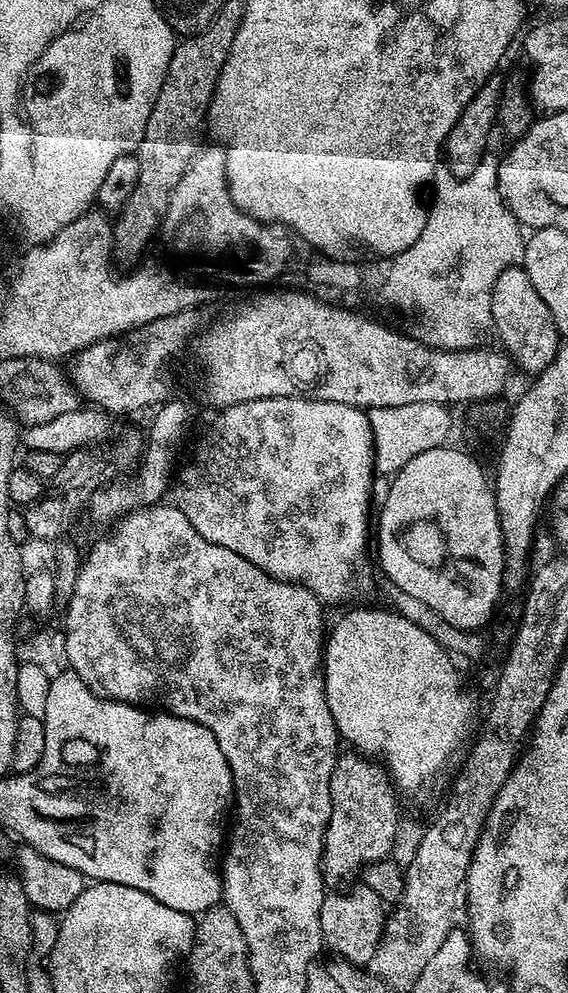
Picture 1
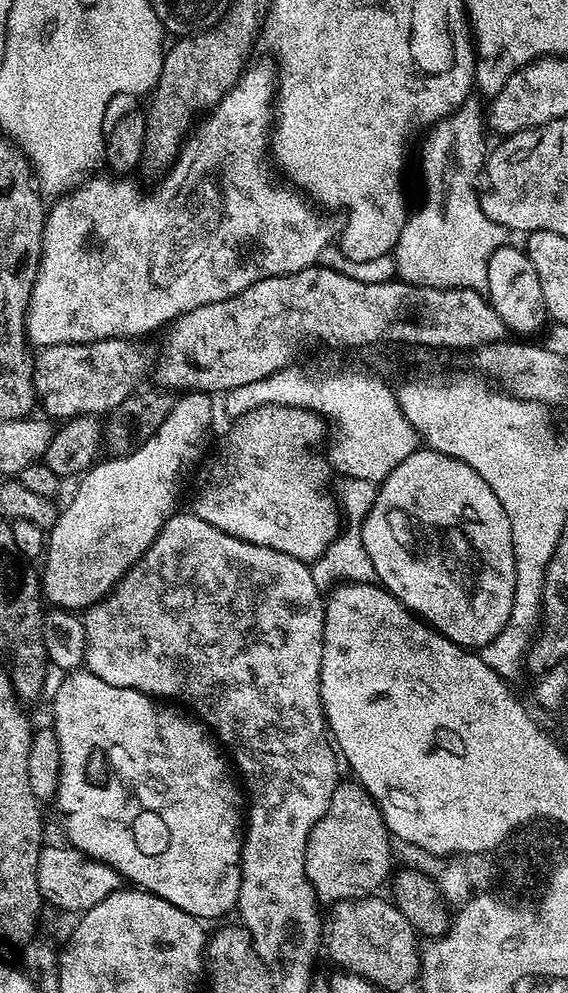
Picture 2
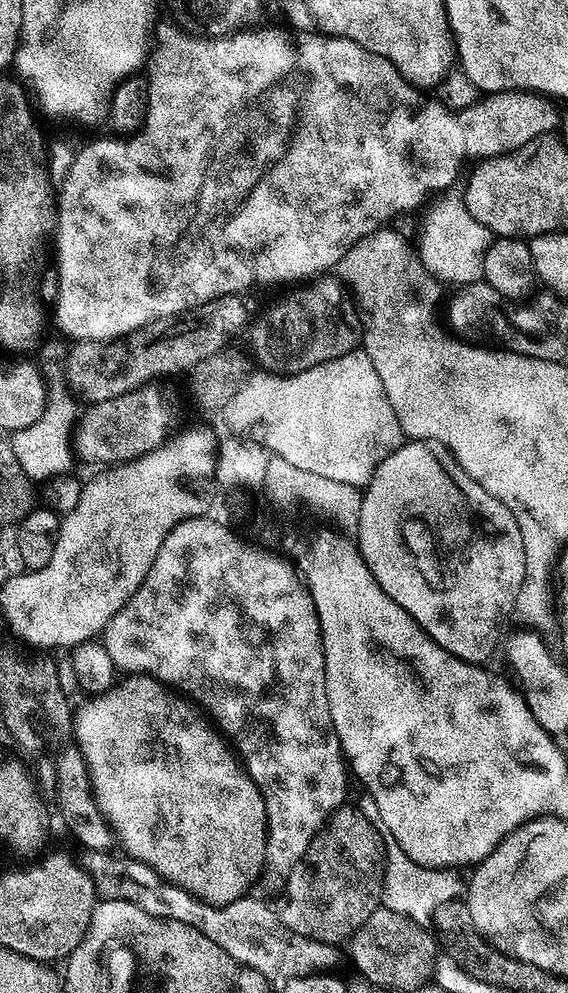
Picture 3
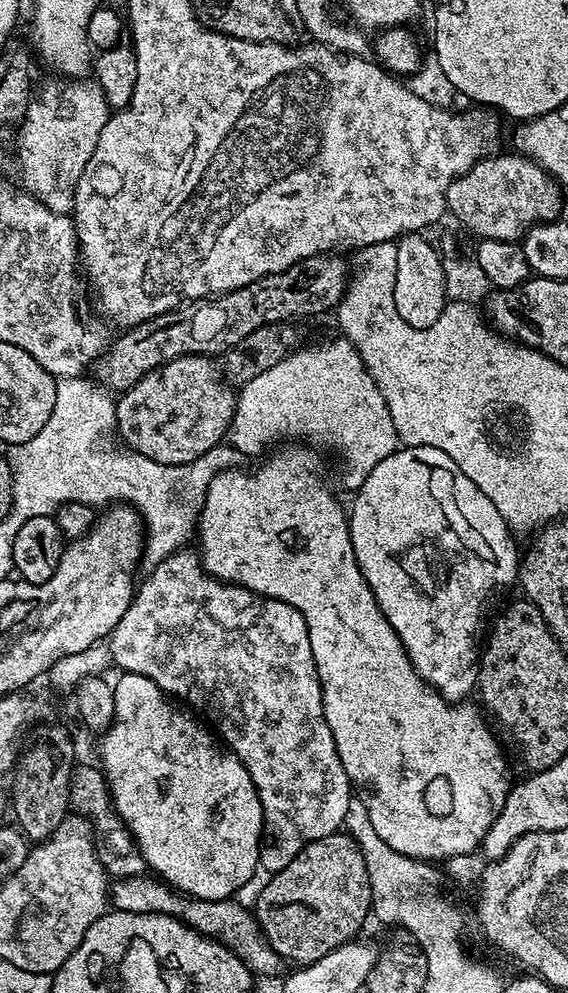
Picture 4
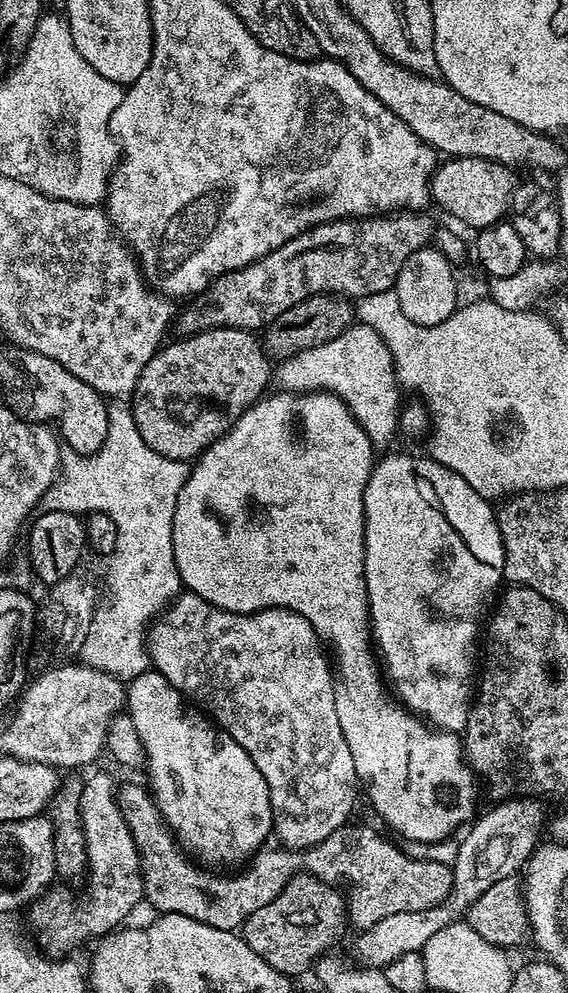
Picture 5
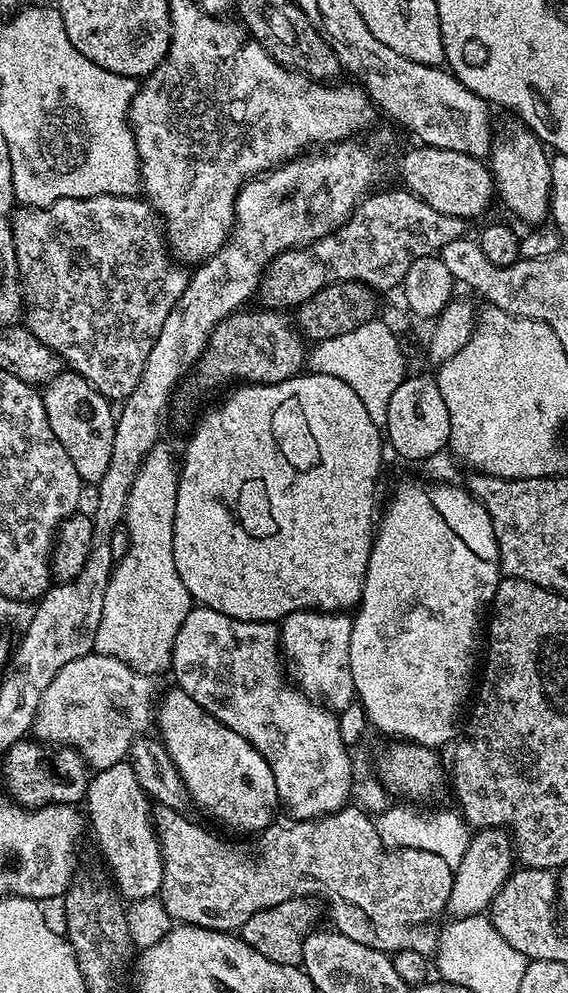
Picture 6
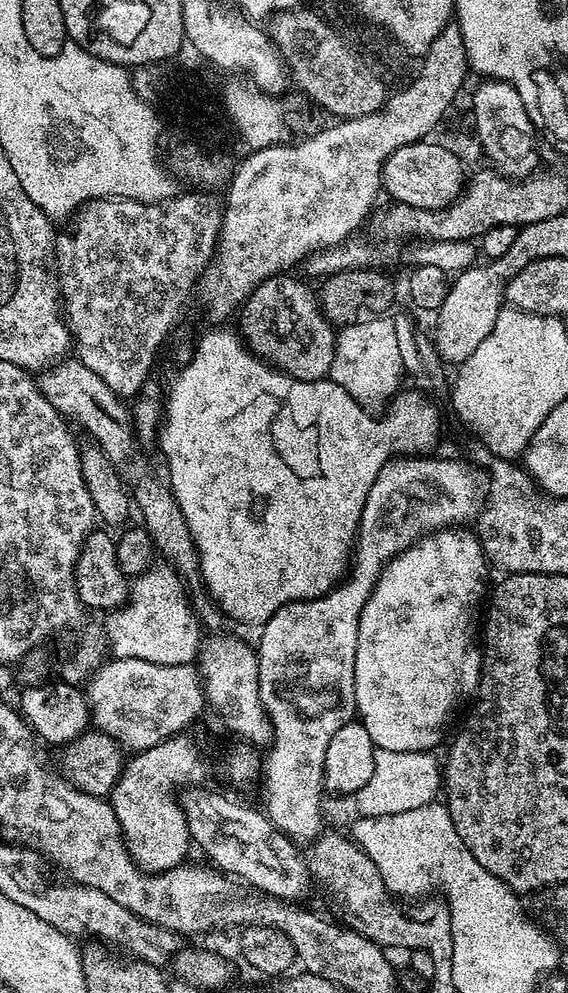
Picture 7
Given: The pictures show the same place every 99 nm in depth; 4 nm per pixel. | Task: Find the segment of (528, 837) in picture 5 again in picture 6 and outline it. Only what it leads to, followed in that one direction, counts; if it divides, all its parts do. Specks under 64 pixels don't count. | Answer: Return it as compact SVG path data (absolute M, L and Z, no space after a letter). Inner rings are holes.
M481 828L469 839L462 862L455 865L453 890L448 899L447 915L452 918L475 916L491 905L500 887L514 871L514 848L504 844L505 833L498 828Z

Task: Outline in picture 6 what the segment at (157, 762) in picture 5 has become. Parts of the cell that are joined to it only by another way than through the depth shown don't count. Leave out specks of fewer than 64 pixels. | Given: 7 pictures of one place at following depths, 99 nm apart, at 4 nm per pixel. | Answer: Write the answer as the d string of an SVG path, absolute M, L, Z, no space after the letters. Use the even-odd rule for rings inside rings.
M172 686L165 696L163 693L158 704L158 728L159 724L159 739L183 778L193 805L205 808L214 819L240 832L260 834L274 823L272 815L280 804L274 770L242 734L234 734L230 726L218 722L178 686Z

